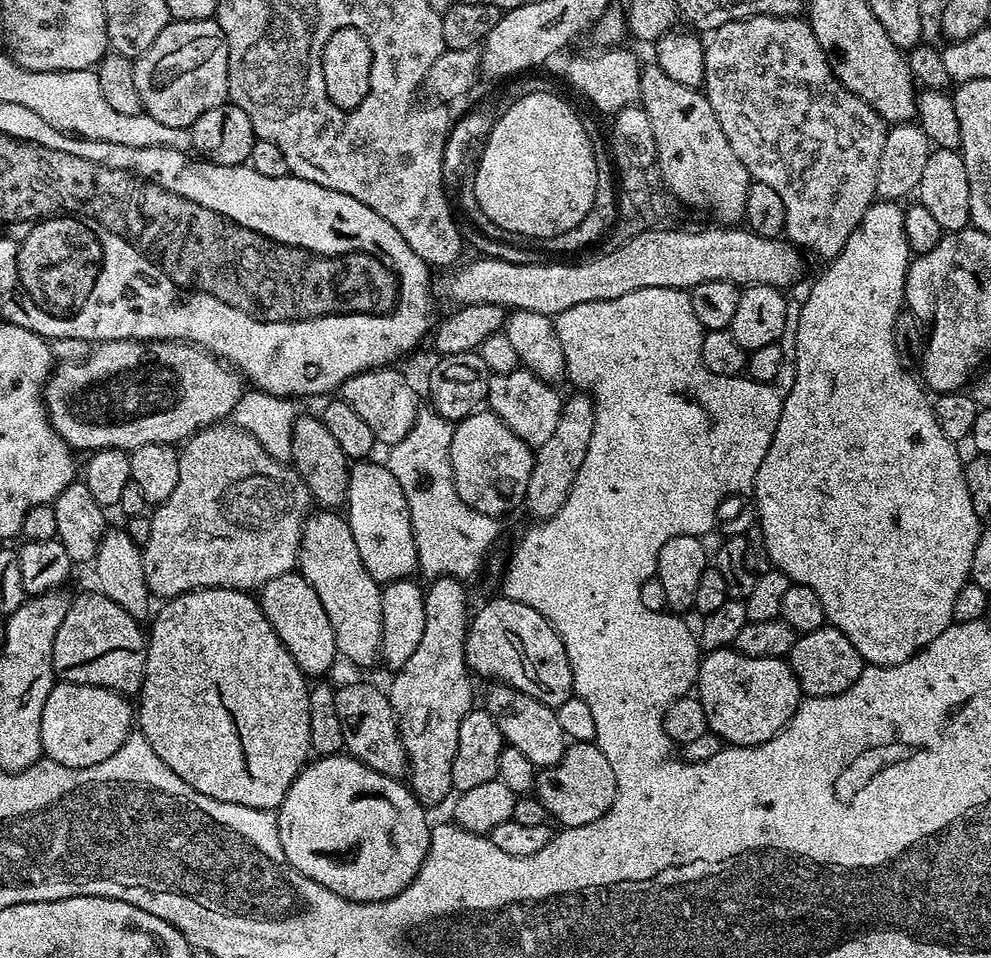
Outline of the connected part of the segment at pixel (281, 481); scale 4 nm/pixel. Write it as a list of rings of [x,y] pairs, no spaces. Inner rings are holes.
[[[224,426],[201,428],[199,432],[183,441],[182,447],[179,449],[178,486],[174,486],[174,494],[170,494],[170,498],[166,498],[151,509],[152,521],[148,524],[148,541],[143,541],[142,551],[148,591],[153,597],[164,596],[160,598],[171,598],[193,592],[199,588],[259,590],[264,587],[266,582],[270,582],[270,578],[278,578],[278,574],[286,574],[297,567],[300,559],[302,525],[306,519],[306,513],[314,504],[310,490],[304,485],[303,478],[297,474],[295,468],[276,460],[270,454],[266,454],[266,450],[262,446],[262,442],[258,442],[258,438],[254,438],[248,432],[235,426],[229,426],[229,428],[220,427]]]

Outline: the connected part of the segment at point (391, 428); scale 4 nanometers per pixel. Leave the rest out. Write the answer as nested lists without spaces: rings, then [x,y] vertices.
[[[385,366],[372,368],[369,372],[359,372],[344,381],[338,389],[339,399],[346,401],[350,410],[354,410],[354,414],[358,414],[358,418],[370,426],[370,431],[380,446],[402,442],[402,438],[410,434],[410,426],[414,426],[422,410],[421,393],[420,396],[416,393],[415,386],[398,369],[396,366]]]

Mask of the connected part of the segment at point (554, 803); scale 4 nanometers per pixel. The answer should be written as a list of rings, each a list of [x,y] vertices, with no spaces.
[[[572,742],[554,766],[536,773],[534,795],[546,806],[549,817],[564,828],[586,826],[598,822],[614,802],[618,791],[616,769],[606,762],[606,754],[594,742]]]

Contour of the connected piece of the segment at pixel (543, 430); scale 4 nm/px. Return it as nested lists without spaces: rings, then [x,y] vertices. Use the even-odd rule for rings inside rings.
[[[521,366],[513,372],[495,374],[489,379],[486,404],[493,414],[506,422],[506,426],[510,426],[510,430],[514,430],[514,434],[518,434],[518,438],[522,438],[522,442],[535,450],[542,446],[542,442],[547,442],[558,427],[562,396],[552,388],[555,387],[549,381],[539,380],[534,373]]]

